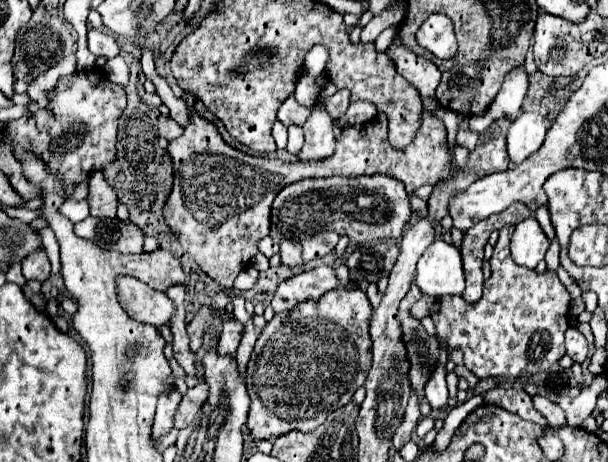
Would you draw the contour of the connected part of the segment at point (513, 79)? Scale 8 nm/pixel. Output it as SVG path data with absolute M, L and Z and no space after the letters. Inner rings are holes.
M521 64L505 76L505 82L499 94L493 100L493 104L489 106L489 110L485 112L485 116L469 118L469 128L479 134L485 128L489 128L491 122L499 118L517 118L521 114L521 102L527 94L527 86L529 86L529 76L525 72L525 66Z

